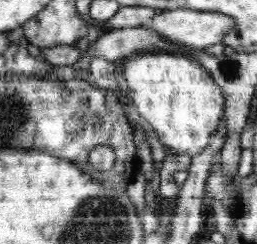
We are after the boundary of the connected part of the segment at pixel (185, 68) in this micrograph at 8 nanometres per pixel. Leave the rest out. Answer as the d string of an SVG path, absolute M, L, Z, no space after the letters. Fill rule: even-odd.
M147 52L129 56L124 59L121 67L137 112L153 126L163 147L171 149L174 155L187 155L192 160L199 157L208 148L209 138L215 134L219 120L224 118L225 113L225 96L215 84L212 74L196 60L193 62L186 56L169 52Z

